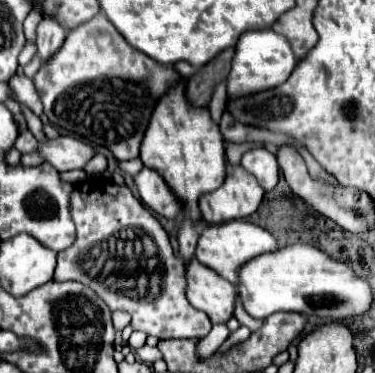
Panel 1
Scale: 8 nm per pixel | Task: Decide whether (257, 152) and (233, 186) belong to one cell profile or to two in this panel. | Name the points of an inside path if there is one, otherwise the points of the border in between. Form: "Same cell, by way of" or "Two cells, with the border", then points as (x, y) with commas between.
Two cells, with the border (240, 165), (246, 171), (248, 171), (249, 174), (252, 174), (257, 179), (257, 182), (260, 184), (260, 187), (262, 187), (262, 189), (267, 194)

